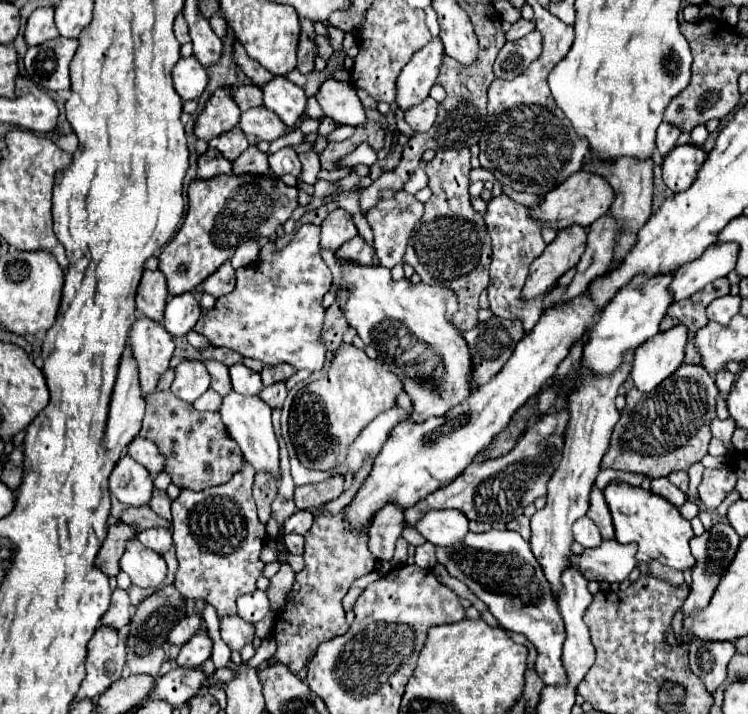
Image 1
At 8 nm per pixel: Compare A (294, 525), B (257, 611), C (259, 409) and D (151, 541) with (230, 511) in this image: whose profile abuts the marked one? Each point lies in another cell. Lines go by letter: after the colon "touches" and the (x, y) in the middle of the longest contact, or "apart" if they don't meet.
A: apart
B: touches (239, 596)
C: touches (251, 465)
D: touches (171, 535)

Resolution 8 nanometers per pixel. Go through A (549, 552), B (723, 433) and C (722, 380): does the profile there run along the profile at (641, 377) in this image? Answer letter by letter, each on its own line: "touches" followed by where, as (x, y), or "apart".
A: touches (632, 362)
B: apart
C: apart

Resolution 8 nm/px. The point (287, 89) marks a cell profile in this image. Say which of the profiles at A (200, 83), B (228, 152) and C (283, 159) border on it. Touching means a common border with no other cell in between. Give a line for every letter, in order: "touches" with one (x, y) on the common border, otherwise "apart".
A: apart
B: apart
C: apart

